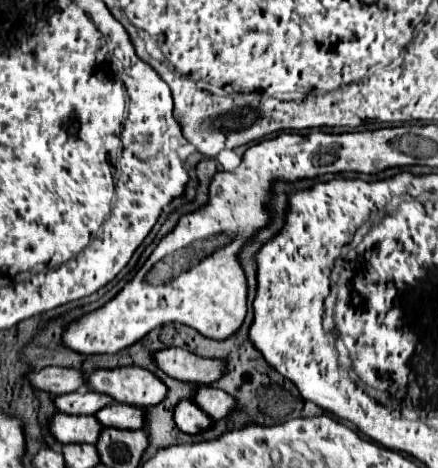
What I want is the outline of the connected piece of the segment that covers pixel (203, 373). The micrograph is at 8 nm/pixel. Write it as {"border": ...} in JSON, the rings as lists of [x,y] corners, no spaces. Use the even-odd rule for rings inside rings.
{"border":[[[179,347],[157,351],[153,357],[161,371],[179,381],[211,385],[227,373],[227,365],[221,359],[203,359]]]}

